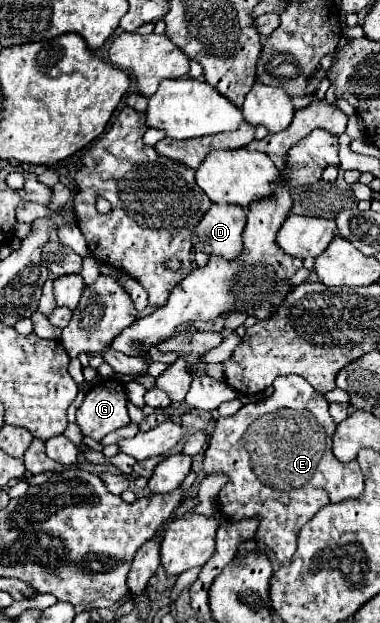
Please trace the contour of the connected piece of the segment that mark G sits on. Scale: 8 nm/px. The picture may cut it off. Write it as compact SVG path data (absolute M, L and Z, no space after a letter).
M106 379L96 383L78 407L76 423L80 431L94 441L102 441L110 431L128 425L130 417L126 411L126 391L120 381Z

